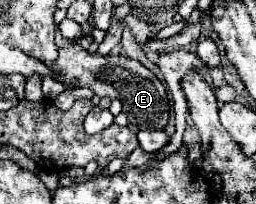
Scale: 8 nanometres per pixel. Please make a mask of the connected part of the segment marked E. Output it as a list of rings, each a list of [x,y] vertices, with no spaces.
[[[72,43],[58,51],[58,59],[52,63],[52,67],[58,67],[58,71],[62,71],[62,79],[56,79],[56,81],[64,83],[66,87],[88,87],[98,97],[120,99],[122,111],[126,113],[128,121],[136,125],[138,129],[164,129],[166,127],[168,115],[170,115],[166,87],[140,61],[130,59],[126,55],[104,57],[100,53],[88,53],[80,45]]]

